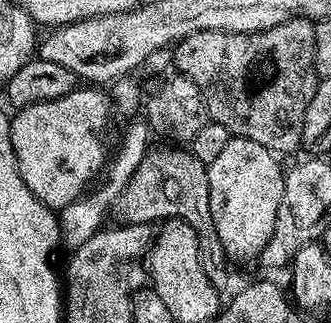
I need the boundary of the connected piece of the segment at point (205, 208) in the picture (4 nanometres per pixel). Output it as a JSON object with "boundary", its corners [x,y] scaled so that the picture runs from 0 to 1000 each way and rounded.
{"boundary":[[[571,461],[450,467],[402,539],[387,576],[353,622],[344,656],[366,690],[477,693],[514,678],[568,687],[598,731],[604,814],[631,873],[668,916],[710,907],[707,873],[689,824],[692,796],[653,721],[640,684],[637,632],[628,610],[628,514]]]}

